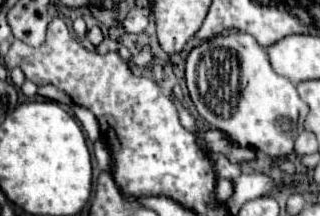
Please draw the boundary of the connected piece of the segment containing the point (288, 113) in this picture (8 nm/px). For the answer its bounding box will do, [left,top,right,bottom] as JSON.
[185,32,301,158]

